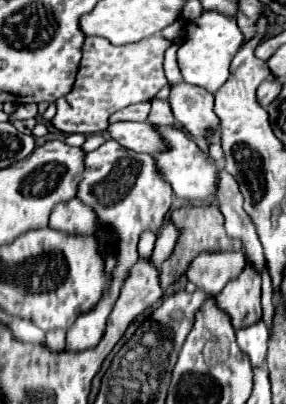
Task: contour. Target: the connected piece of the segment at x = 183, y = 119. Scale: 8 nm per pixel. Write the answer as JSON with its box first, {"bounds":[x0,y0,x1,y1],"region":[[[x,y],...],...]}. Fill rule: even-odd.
{"bounds":[169,82,219,138],"region":[[[187,82],[171,84],[169,104],[175,120],[179,120],[195,138],[207,136],[209,130],[219,130],[219,118],[213,112],[213,94],[205,88]]]}

